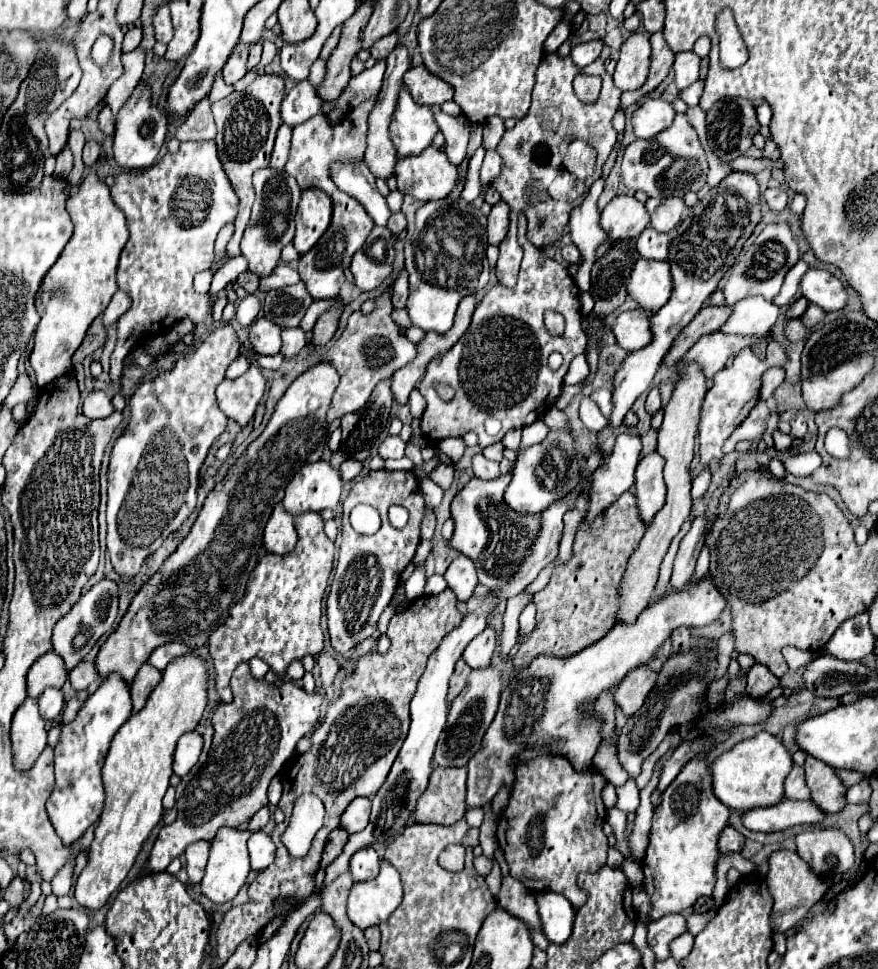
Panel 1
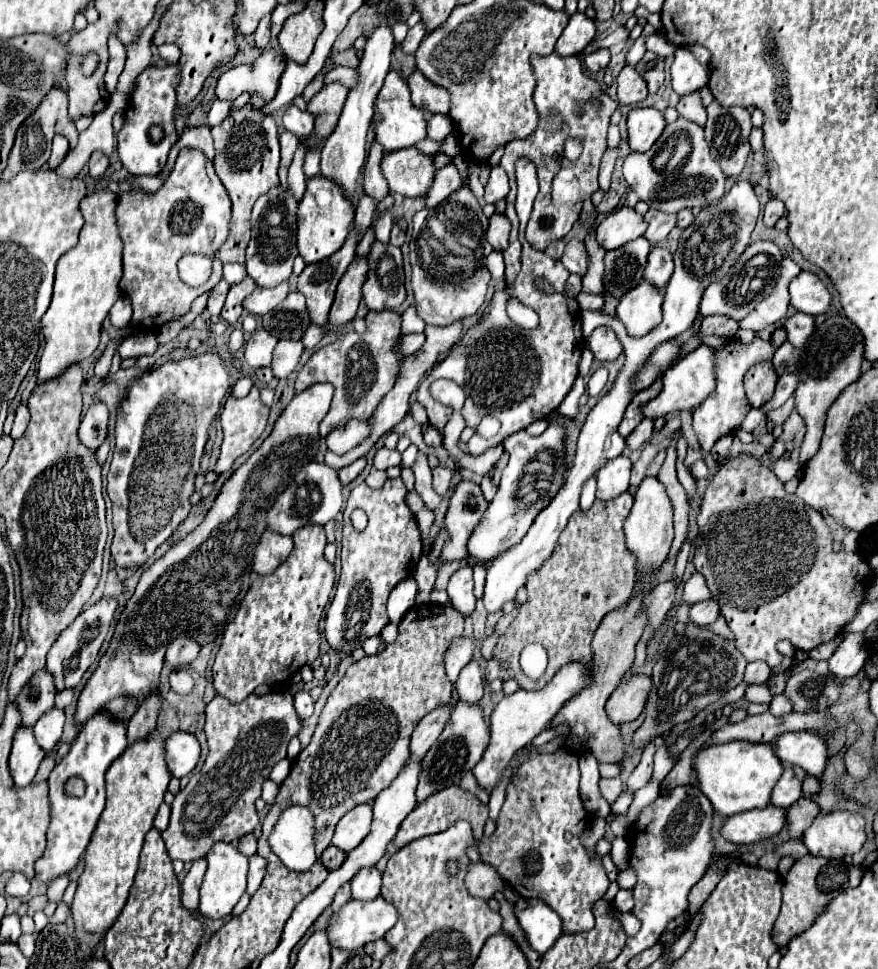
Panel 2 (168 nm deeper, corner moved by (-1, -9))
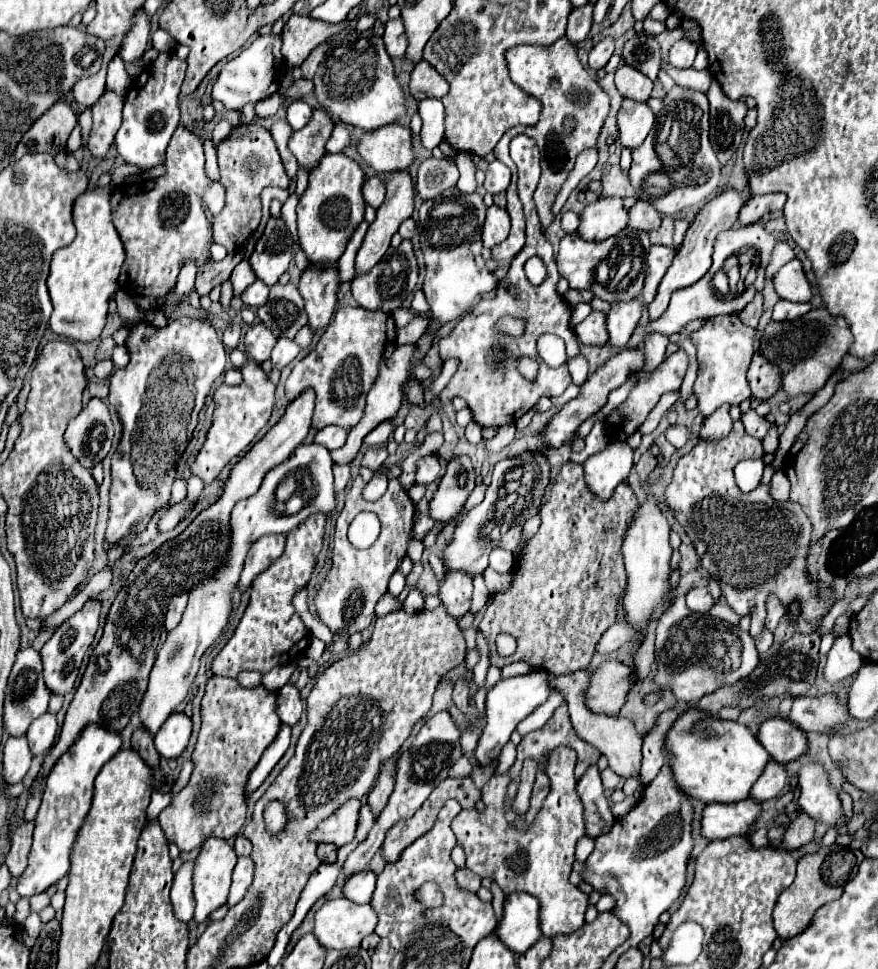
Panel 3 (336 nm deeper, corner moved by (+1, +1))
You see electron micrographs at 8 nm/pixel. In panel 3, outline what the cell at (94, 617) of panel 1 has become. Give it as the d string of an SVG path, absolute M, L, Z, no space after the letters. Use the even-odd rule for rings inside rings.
M88 599L84 603L84 607L78 613L74 613L68 621L64 621L42 647L42 651L40 651L42 665L44 665L42 675L44 675L44 683L50 689L50 693L66 695L74 687L74 681L76 681L80 665L82 665L82 657L84 657L86 649L90 647L94 633L98 629L98 615L100 615L100 601Z

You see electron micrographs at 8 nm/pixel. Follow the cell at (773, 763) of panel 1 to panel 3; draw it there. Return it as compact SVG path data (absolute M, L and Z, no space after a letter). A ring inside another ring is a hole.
M688 705L688 709L674 721L666 733L664 749L674 773L676 787L694 799L704 803L736 803L750 795L752 785L762 775L766 761L770 759L758 739L740 723L724 721L718 717L704 717L702 709Z

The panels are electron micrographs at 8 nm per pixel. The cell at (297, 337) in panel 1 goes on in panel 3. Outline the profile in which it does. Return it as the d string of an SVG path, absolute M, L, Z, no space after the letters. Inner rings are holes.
M286 337L278 339L278 343L276 343L274 351L272 351L272 357L270 357L272 363L274 363L274 369L282 371L288 363L292 363L296 359L298 353L300 353L300 347L296 345L296 341L286 339Z

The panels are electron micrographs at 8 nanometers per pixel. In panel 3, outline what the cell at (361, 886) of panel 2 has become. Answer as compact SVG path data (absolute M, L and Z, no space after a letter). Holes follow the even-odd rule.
M364 869L364 871L358 871L346 879L344 897L362 905L372 899L374 887L376 887L376 875L370 869Z

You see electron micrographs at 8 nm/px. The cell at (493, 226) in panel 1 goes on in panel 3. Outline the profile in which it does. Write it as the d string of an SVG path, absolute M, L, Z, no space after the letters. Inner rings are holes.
M492 205L488 209L486 221L482 225L482 243L484 247L494 247L498 243L502 243L510 233L510 217L506 209L500 209L496 205Z

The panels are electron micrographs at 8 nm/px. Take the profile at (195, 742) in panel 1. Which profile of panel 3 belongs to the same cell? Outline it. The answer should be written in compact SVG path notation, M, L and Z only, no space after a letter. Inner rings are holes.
M172 713L154 737L156 749L166 759L176 759L186 749L192 731L192 721L186 713Z

